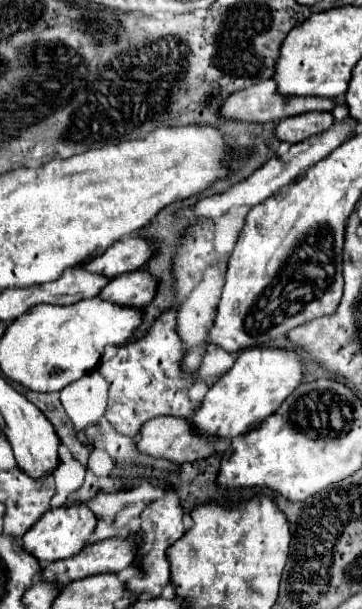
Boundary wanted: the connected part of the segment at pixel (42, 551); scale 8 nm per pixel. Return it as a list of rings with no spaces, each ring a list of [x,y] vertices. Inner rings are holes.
[[[72,503],[72,505],[62,505],[62,507],[52,507],[46,511],[38,523],[22,537],[22,545],[26,551],[30,551],[36,559],[40,561],[58,561],[58,559],[68,559],[76,555],[90,539],[90,535],[96,529],[98,519],[90,511],[86,503]]]

